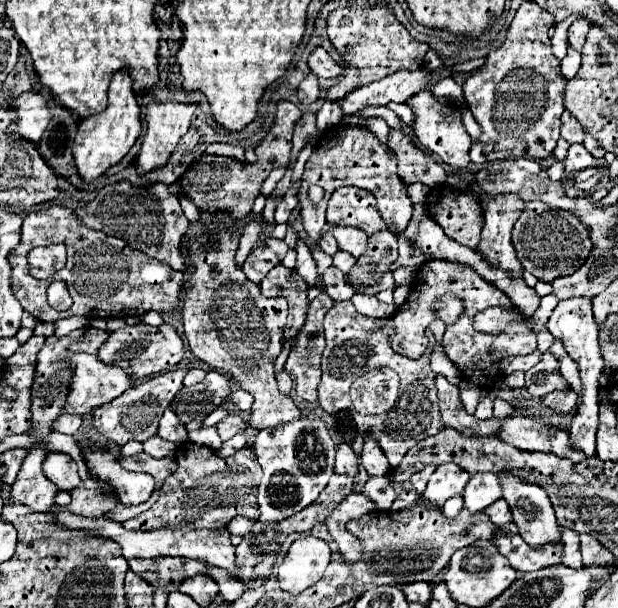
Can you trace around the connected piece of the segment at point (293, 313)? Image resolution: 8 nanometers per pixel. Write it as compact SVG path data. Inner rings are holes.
M283 265L273 267L267 277L261 281L261 291L265 297L284 297L289 306L289 315L283 331L283 339L294 338L305 323L307 317L307 287L299 281L299 275L293 269Z

